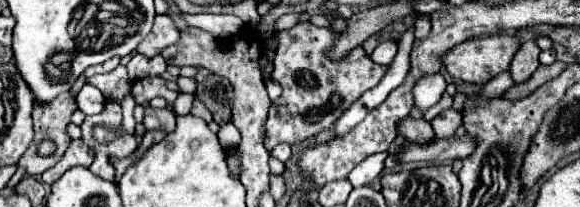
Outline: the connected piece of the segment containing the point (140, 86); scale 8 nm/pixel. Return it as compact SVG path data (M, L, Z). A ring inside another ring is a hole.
M146 77L146 79L134 81L132 93L134 93L134 97L136 97L136 101L140 105L146 105L150 99L160 95L160 97L164 97L168 101L168 107L172 107L174 99L178 97L176 91L166 87L166 79L162 79L162 77Z

